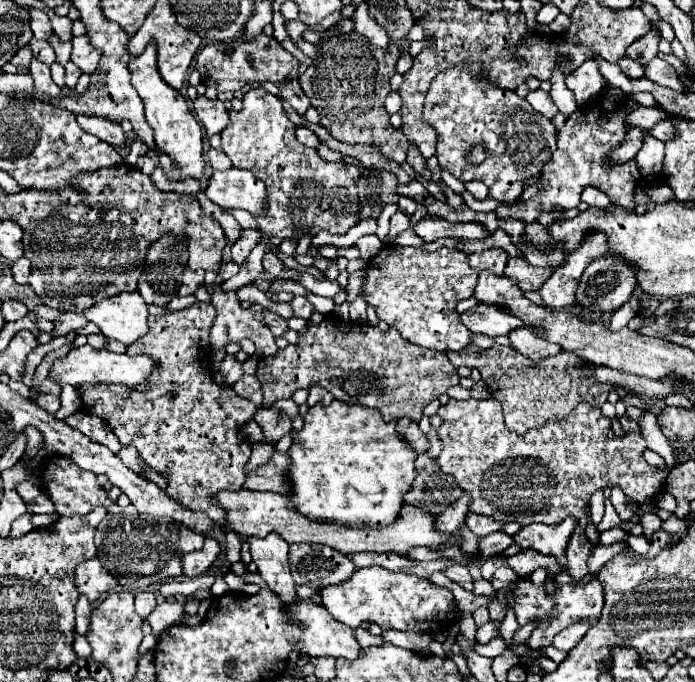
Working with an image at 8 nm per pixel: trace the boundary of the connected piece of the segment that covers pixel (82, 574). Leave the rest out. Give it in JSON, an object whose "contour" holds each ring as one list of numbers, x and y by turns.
{"contour":[[89,559,89,561,83,561,81,565,75,567,75,585,77,585,77,591,81,595,85,595,91,603,97,601,103,593,107,591,113,591,119,583,117,579,107,573,99,559]]}

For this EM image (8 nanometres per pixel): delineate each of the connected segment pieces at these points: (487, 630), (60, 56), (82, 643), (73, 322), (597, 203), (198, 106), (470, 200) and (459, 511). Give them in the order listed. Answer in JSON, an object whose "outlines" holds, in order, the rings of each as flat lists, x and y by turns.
{"outlines":[[[489,621,477,629,477,643,489,643,493,637,499,637,499,629,495,627,493,621]],[[51,35,47,41,51,43,51,47,57,53,57,63,65,65,69,61,69,57,71,57,71,41,61,41,57,35]],[[75,635,75,643,73,643,73,649,77,653,77,657,89,657,91,655,91,645,85,637,81,635]],[[61,313,59,317,55,317,53,323,55,323,55,327,51,331,53,337,63,337,63,335,87,325,87,321,81,313]],[[587,187,587,189,583,191,583,195,581,195,581,201,585,201,585,203,591,205,591,207,599,207,599,209,605,209,605,207,611,205,609,197,607,197,603,191,599,191,597,187]],[[199,95,193,101,193,111,195,111,197,119,203,123,209,137,215,135,215,133,221,133,221,129,225,129,225,125,229,123,227,109,219,99,211,101,205,95]],[[465,190,461,196,465,204,467,204,476,212,492,212,495,211,500,205,502,205,502,203,489,197,483,201,476,200,467,190]],[[465,493,459,501,455,501,441,515,437,515,435,529,445,533,445,535,455,535,459,525,465,523,467,513,469,513,469,493]]]}

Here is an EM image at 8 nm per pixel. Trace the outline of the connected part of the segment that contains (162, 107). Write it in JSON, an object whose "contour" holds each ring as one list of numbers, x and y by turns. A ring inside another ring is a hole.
{"contour":[[149,45,141,57,135,57,129,61,131,81,137,89,139,97,145,103,145,117,149,125,153,127,153,139,157,145,157,151,165,157,159,159,165,175,173,181,185,181,189,177,201,179,205,169,205,157,203,157,203,129,189,111,187,99,175,91,173,87,165,85,161,75,157,73,157,49,155,45]]}

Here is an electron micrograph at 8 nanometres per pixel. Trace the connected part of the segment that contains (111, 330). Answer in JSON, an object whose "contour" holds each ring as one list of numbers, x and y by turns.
{"contour":[[137,291,99,301,85,309,83,315,87,321,95,323,105,337,117,339,125,345,135,343,149,331,147,303]]}

